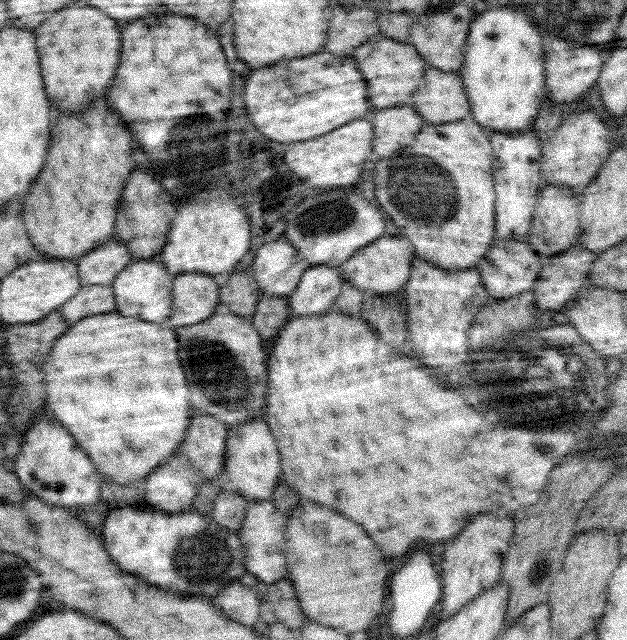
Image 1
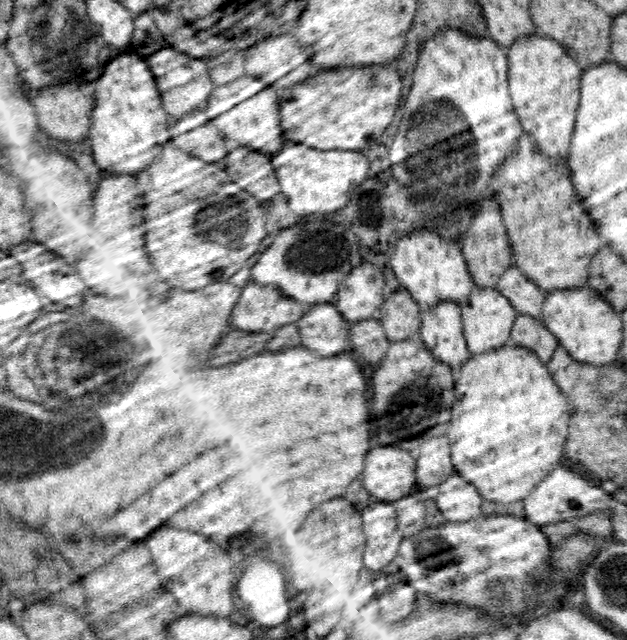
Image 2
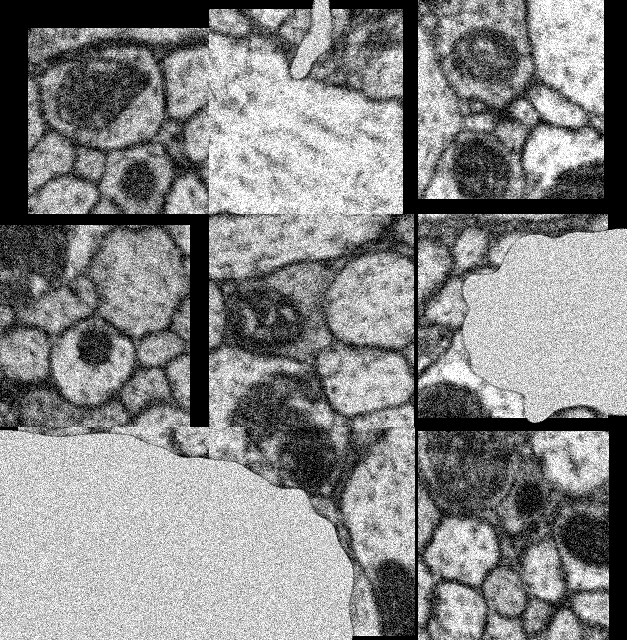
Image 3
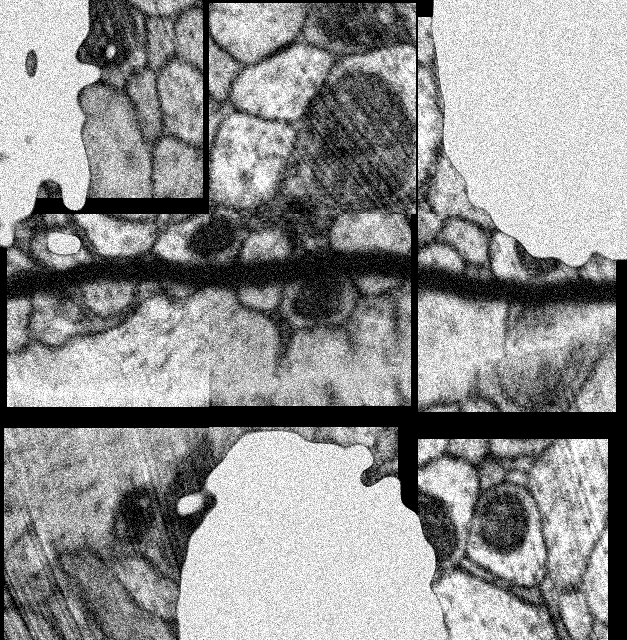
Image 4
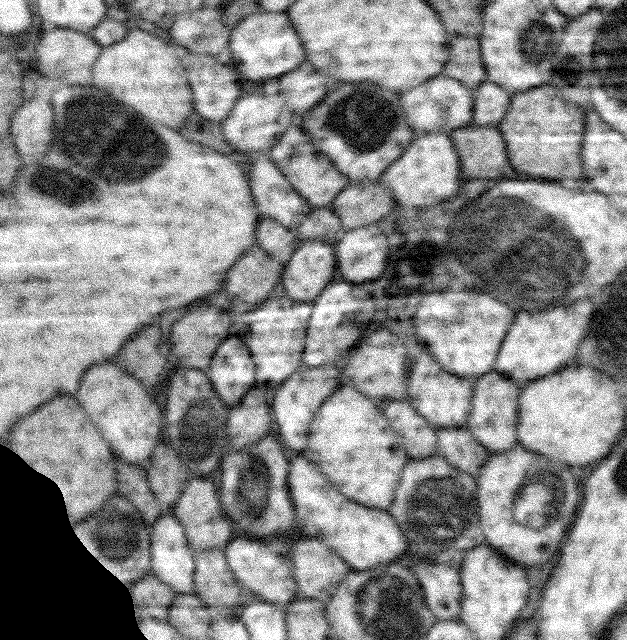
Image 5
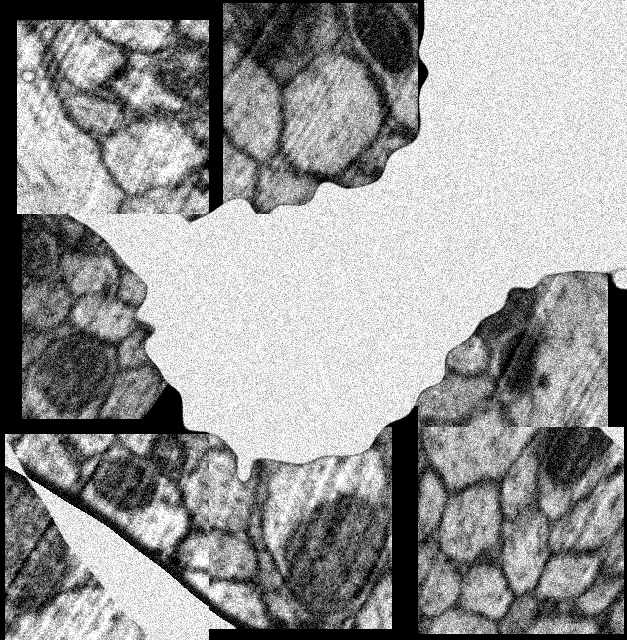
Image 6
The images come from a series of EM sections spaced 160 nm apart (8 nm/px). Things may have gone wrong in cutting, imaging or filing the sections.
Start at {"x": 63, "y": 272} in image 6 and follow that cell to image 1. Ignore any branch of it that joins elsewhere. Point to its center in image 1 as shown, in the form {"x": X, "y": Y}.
{"x": 610, "y": 207}

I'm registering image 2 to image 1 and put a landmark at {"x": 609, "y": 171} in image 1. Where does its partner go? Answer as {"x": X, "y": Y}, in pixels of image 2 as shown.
{"x": 4, "y": 163}

